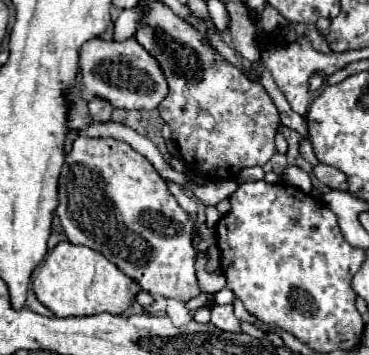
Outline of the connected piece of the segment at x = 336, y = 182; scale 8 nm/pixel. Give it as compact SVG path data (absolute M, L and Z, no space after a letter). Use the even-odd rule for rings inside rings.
M317 164L315 166L315 176L323 182L323 184L327 184L327 186L331 186L331 188L335 188L335 190L349 190L349 186L347 186L347 176L341 172L341 170L337 170L337 168L333 168L333 166L327 166L327 164Z

